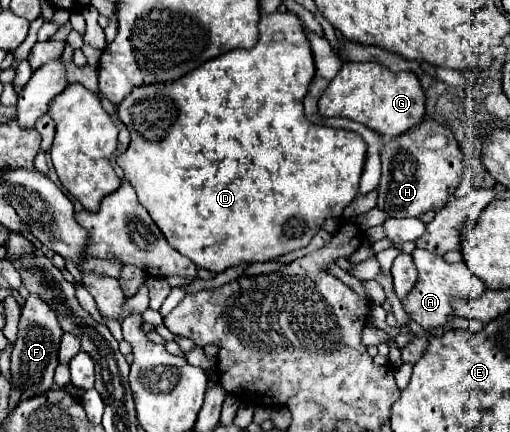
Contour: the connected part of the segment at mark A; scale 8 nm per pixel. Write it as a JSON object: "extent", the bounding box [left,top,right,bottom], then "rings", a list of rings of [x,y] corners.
{"extent":[403,249,485,331],"rings":[[[415,249],[411,255],[415,259],[419,279],[417,279],[415,287],[403,299],[403,307],[409,311],[411,319],[415,323],[419,323],[425,331],[441,327],[455,317],[455,313],[451,309],[451,297],[453,295],[477,297],[485,291],[485,285],[481,283],[481,279],[463,261],[461,263],[447,263],[441,255],[435,255],[435,253],[423,251],[423,249]]]}

